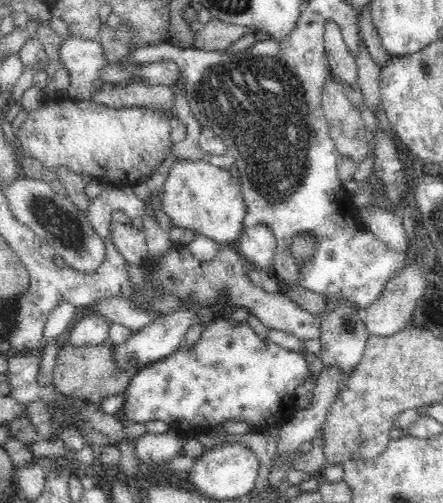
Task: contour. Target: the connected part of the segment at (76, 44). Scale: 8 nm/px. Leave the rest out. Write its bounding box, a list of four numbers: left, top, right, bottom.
[59,36,108,100]

